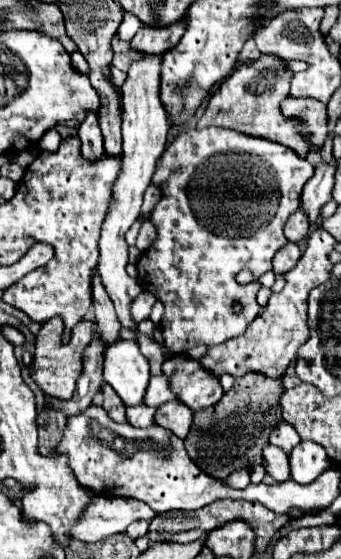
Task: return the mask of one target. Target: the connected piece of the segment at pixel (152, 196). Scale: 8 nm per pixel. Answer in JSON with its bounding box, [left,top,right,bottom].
[142,184,162,218]

